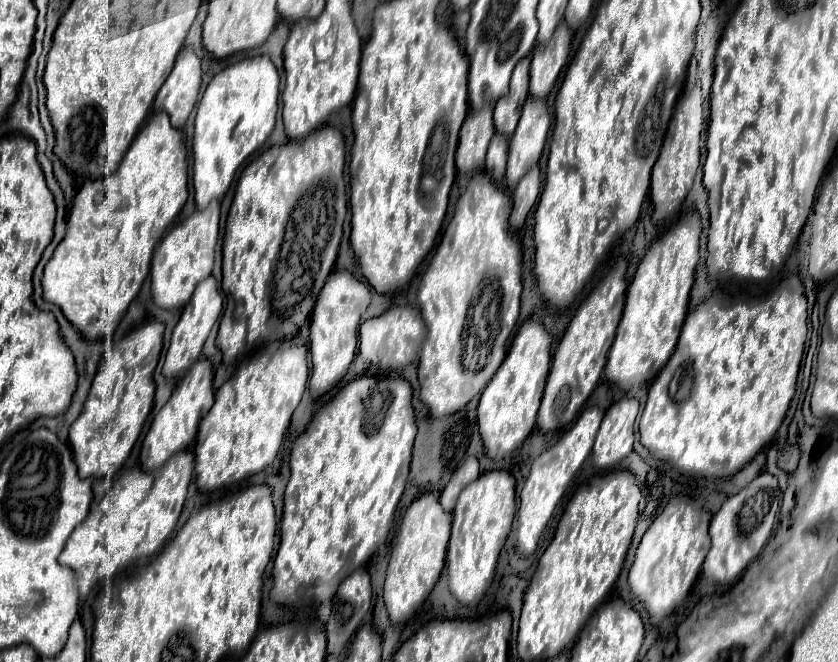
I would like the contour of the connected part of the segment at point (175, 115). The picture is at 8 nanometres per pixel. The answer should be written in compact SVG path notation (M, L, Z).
M183 48L155 98L155 110L167 112L175 128L183 128L195 108L201 88L201 60L191 48Z

